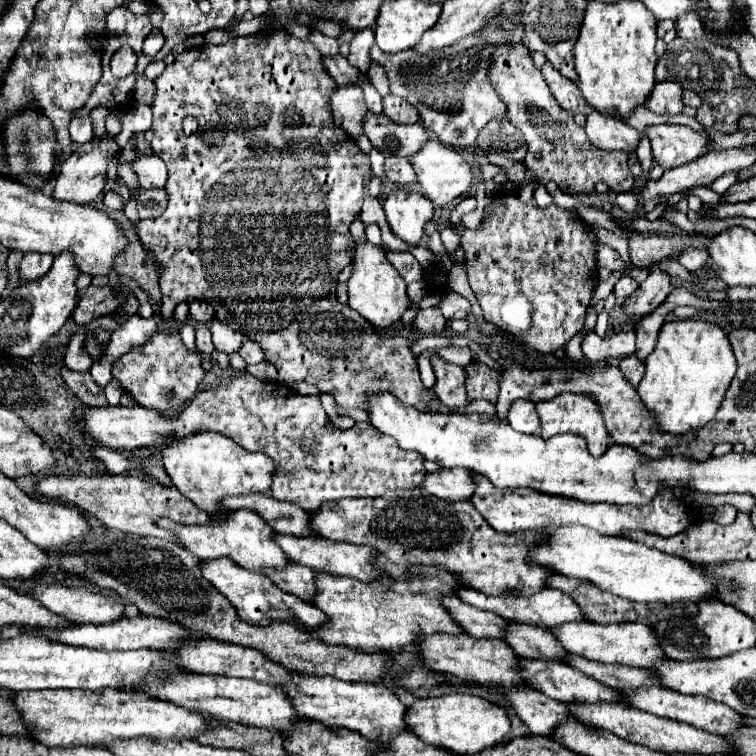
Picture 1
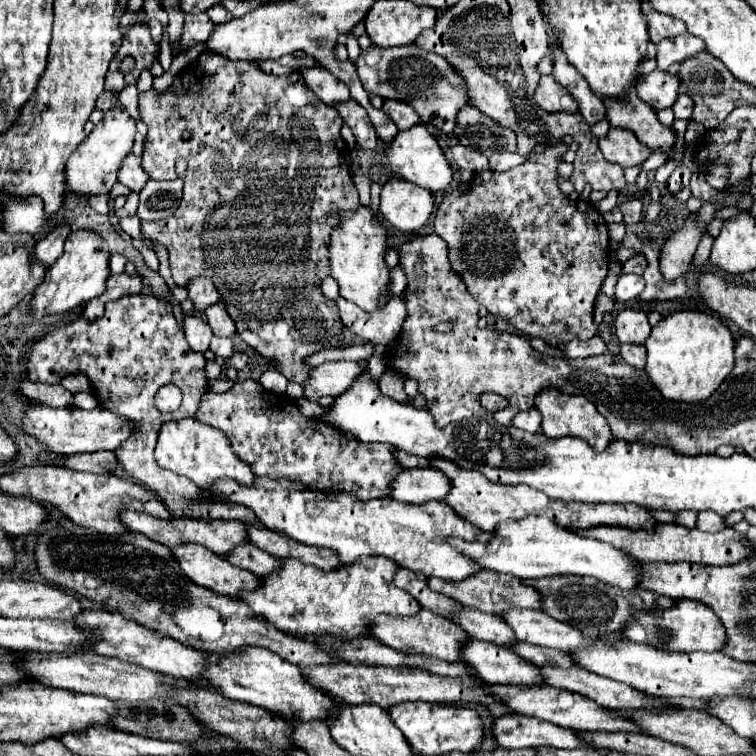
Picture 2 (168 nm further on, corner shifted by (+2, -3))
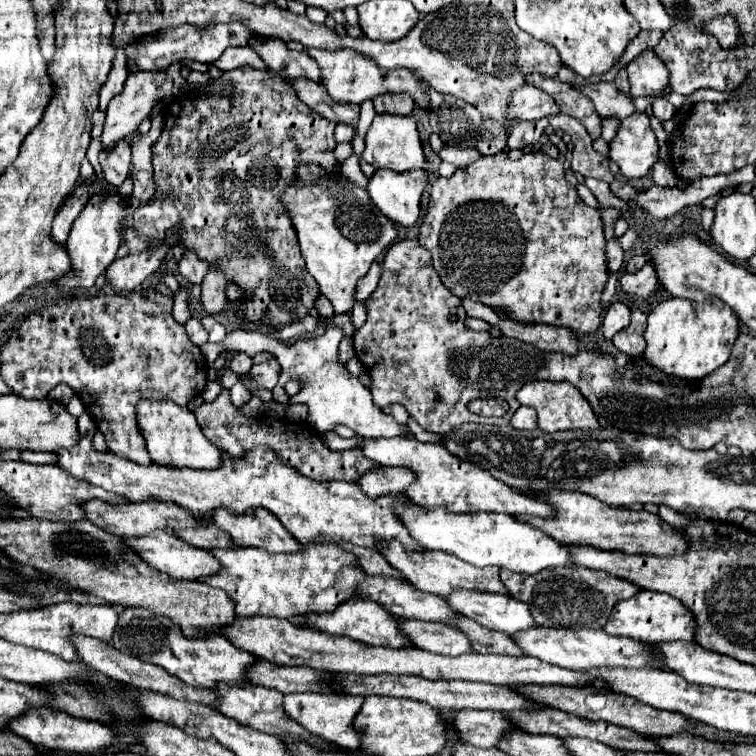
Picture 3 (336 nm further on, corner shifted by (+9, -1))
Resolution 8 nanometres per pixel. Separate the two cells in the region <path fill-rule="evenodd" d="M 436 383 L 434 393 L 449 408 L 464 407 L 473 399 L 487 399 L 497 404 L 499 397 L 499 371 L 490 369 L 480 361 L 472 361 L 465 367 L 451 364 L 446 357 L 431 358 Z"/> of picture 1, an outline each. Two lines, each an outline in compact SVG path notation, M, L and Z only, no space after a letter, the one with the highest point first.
M434 355L431 358L436 383L433 386L434 393L439 401L449 408L464 407L470 402L468 400L465 380L464 366L451 364L446 357Z
M472 361L464 367L466 373L465 389L468 400L487 399L490 403L497 404L499 397L499 371L490 369L480 361Z

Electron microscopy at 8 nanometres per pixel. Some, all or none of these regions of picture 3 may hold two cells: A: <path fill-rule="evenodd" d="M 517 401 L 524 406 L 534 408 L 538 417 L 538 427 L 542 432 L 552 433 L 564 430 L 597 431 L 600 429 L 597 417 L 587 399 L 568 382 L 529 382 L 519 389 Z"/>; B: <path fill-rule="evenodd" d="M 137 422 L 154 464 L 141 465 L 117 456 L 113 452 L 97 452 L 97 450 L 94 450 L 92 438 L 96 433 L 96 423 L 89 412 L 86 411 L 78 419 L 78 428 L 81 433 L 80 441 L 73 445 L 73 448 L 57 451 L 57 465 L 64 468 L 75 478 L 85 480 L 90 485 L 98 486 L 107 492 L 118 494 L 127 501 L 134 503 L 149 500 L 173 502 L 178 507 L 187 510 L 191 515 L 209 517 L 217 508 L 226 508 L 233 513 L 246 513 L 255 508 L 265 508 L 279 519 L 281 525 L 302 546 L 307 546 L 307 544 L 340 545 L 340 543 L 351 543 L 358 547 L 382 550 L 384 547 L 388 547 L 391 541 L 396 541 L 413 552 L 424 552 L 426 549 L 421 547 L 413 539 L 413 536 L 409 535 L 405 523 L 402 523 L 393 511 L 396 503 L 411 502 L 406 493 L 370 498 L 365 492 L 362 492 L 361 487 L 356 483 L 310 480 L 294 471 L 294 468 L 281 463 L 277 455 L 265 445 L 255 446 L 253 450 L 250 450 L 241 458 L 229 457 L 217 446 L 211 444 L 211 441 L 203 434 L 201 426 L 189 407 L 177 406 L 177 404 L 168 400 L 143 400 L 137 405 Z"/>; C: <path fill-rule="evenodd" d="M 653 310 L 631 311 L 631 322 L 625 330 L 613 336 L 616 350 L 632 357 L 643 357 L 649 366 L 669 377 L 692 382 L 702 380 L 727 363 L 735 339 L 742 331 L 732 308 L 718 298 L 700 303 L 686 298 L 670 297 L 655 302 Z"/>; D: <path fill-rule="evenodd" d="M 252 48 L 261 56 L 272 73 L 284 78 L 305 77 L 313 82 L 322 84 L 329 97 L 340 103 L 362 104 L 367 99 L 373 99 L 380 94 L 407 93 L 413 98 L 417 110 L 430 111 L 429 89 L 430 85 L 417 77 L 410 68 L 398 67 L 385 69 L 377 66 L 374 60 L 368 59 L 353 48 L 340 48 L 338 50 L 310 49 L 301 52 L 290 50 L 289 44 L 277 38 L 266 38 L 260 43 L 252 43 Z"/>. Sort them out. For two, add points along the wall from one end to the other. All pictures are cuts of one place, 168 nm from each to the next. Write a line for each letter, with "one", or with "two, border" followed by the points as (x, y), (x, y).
A: one
B: two, border (223, 452), (221, 463), (216, 469), (175, 468), (154, 464)
C: two, border (647, 310), (646, 326), (643, 332), (645, 340), (643, 356)
D: two, border (308, 51), (320, 70), (322, 83)

